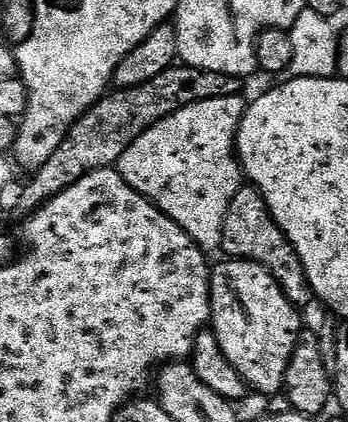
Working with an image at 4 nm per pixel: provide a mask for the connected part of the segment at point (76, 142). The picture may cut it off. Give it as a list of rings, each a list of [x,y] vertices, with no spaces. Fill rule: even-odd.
[[[175,63],[163,74],[139,86],[108,92],[72,125],[61,147],[57,147],[57,151],[53,151],[53,155],[45,159],[42,167],[34,170],[32,177],[35,178],[24,187],[23,194],[19,197],[20,218],[26,219],[36,213],[49,199],[65,191],[65,187],[73,187],[77,179],[98,169],[118,166],[121,155],[125,155],[125,151],[140,135],[149,131],[149,127],[153,127],[161,119],[181,111],[181,107],[189,107],[205,99],[240,96],[244,92],[243,85],[244,82],[238,77]]]

